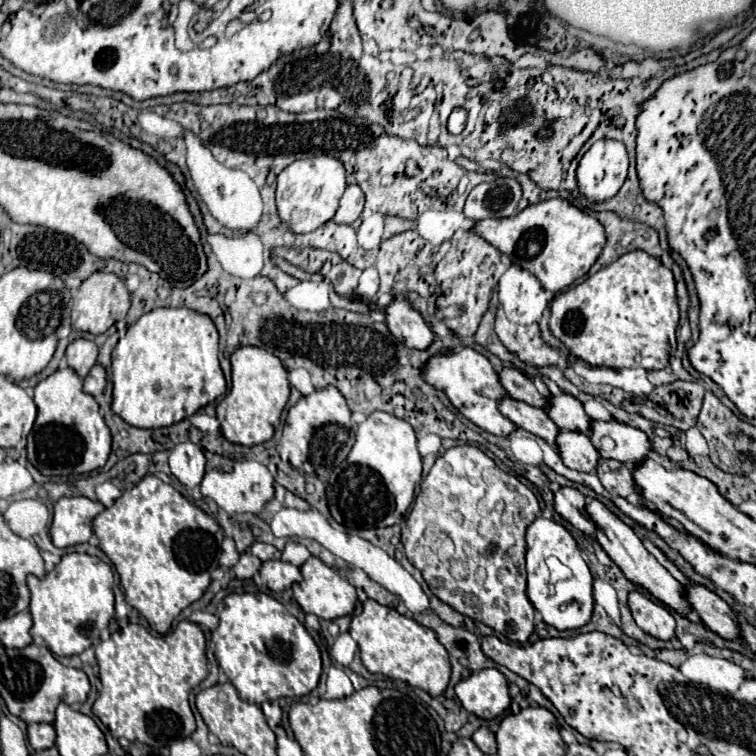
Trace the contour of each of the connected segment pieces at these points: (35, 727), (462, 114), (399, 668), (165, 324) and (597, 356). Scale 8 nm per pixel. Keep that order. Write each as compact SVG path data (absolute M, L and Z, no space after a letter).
M28 723L28 741L34 751L42 751L54 745L56 733L50 723Z
M464 107L452 109L452 113L450 113L450 117L448 117L448 123L446 123L448 131L454 133L454 135L462 133L462 129L464 129L464 125L466 125L466 117L468 117L468 111L466 111Z
M374 599L364 603L360 615L352 617L350 635L358 643L360 659L370 673L382 673L392 679L400 679L412 687L428 691L432 697L444 693L450 681L450 659L436 633L410 617L400 615L396 609L380 605Z
M164 307L144 313L136 323L128 327L126 335L116 343L112 351L112 383L112 409L132 427L168 427L194 415L200 407L216 401L226 391L226 379L218 361L218 331L214 321L208 315L188 307Z
M630 251L612 265L590 275L584 283L558 295L552 301L550 331L568 347L572 355L590 363L592 367L664 369L668 365L670 353L677 349L679 318L676 281L672 271L644 251Z

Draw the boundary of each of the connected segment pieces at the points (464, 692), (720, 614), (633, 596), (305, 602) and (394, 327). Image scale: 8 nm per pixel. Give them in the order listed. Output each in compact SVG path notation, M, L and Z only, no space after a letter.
M482 669L456 683L456 695L468 713L494 719L510 705L508 681L498 669Z
M688 581L688 585L684 585L684 597L692 605L692 609L696 609L696 613L700 615L708 629L712 629L724 639L740 637L738 617L728 607L728 603L720 599L714 591L706 589L704 585Z
M632 591L628 595L628 607L632 617L640 629L650 633L658 639L672 639L674 637L674 617L672 613L658 601L652 601L646 593Z
M310 557L302 567L302 583L294 583L294 599L302 607L304 613L314 613L320 619L338 619L342 615L350 615L356 605L356 589L334 569L328 567L322 559Z
M396 295L392 303L384 307L384 315L390 333L406 347L426 349L432 343L434 337L432 329L422 319L422 315L410 307L410 303L402 295Z

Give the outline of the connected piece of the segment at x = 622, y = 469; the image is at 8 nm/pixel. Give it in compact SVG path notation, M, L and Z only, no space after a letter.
M600 457L598 465L596 465L596 473L598 473L600 483L610 493L616 493L620 497L628 497L630 493L638 491L636 485L632 485L632 469L626 463Z

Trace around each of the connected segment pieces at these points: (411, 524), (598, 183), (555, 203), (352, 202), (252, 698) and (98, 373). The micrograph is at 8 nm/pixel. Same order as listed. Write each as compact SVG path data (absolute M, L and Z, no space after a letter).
M458 445L440 455L434 467L430 469L428 477L422 481L414 507L402 527L404 553L410 559L410 563L422 571L422 577L440 601L444 601L458 613L482 621L494 631L500 631L512 641L526 643L530 633L534 631L536 609L526 595L524 535L538 513L540 505L536 495L520 479L516 479L510 473L504 473L478 447Z
M600 139L582 157L576 179L582 195L586 195L590 201L604 201L618 193L626 173L628 153L624 143Z
M560 197L528 205L506 219L478 221L476 233L480 233L500 253L508 255L512 263L536 275L548 291L562 291L584 277L598 259L606 241L604 225L596 217L580 211Z
M348 185L342 199L340 199L340 207L334 215L334 223L344 223L344 225L350 225L354 223L360 215L362 215L362 209L364 209L364 193L358 185Z
M230 593L218 605L218 627L212 631L214 653L238 695L246 703L264 703L280 697L302 697L320 679L320 649L306 627L274 597L266 593Z
M96 363L90 369L90 373L84 377L84 391L98 397L98 395L102 395L104 387L106 387L106 369Z

